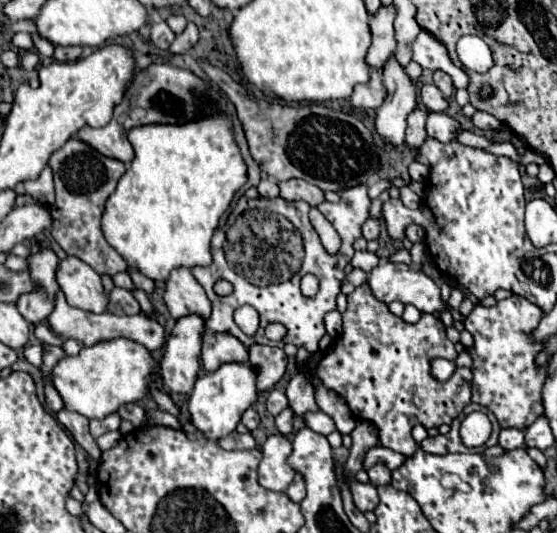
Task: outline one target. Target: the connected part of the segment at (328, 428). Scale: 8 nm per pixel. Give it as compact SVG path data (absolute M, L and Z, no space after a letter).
M307 413L307 415L305 415L305 423L307 423L313 431L317 431L317 433L321 433L321 435L329 435L329 433L335 431L333 419L331 419L327 413Z

